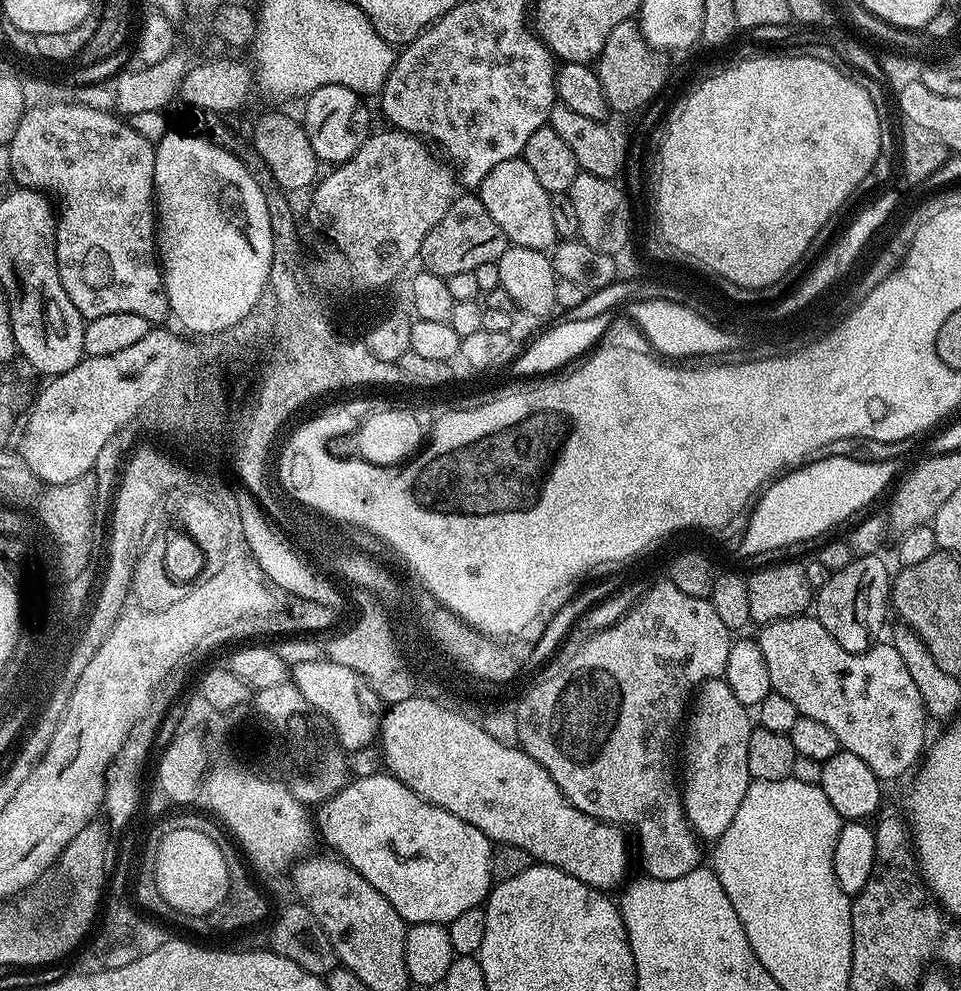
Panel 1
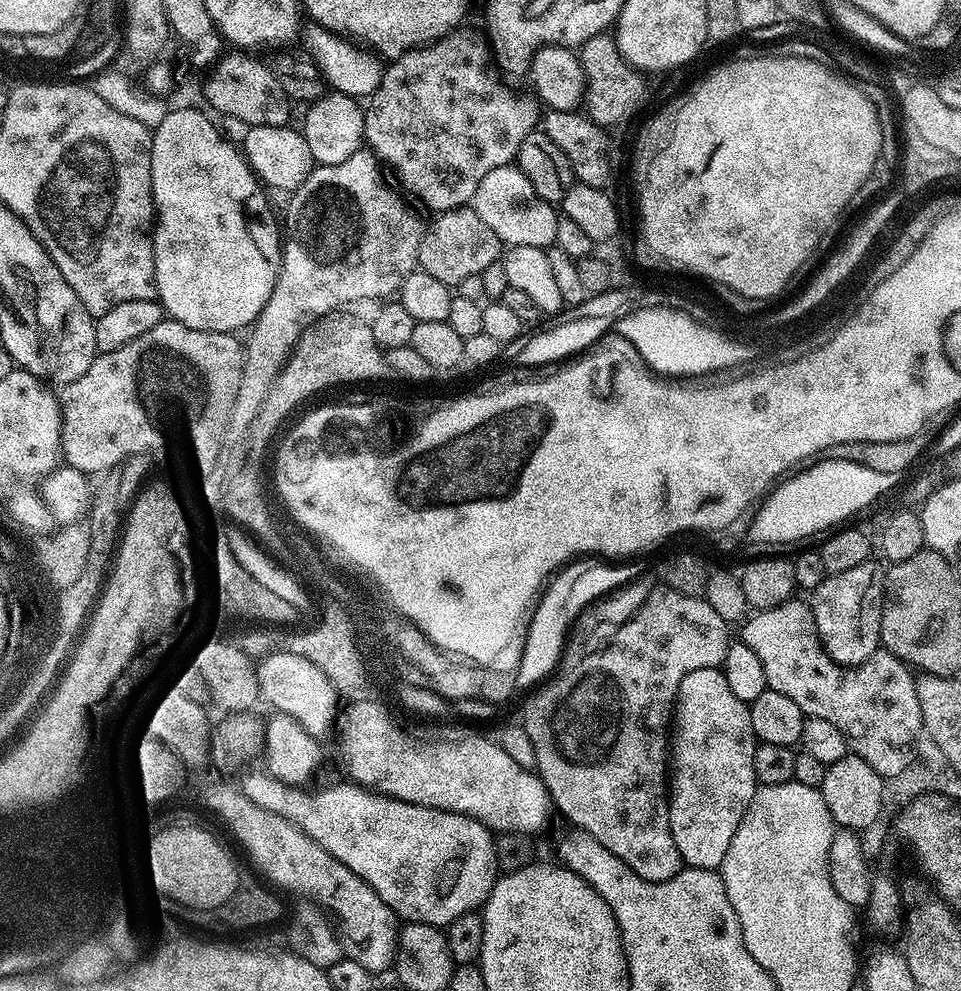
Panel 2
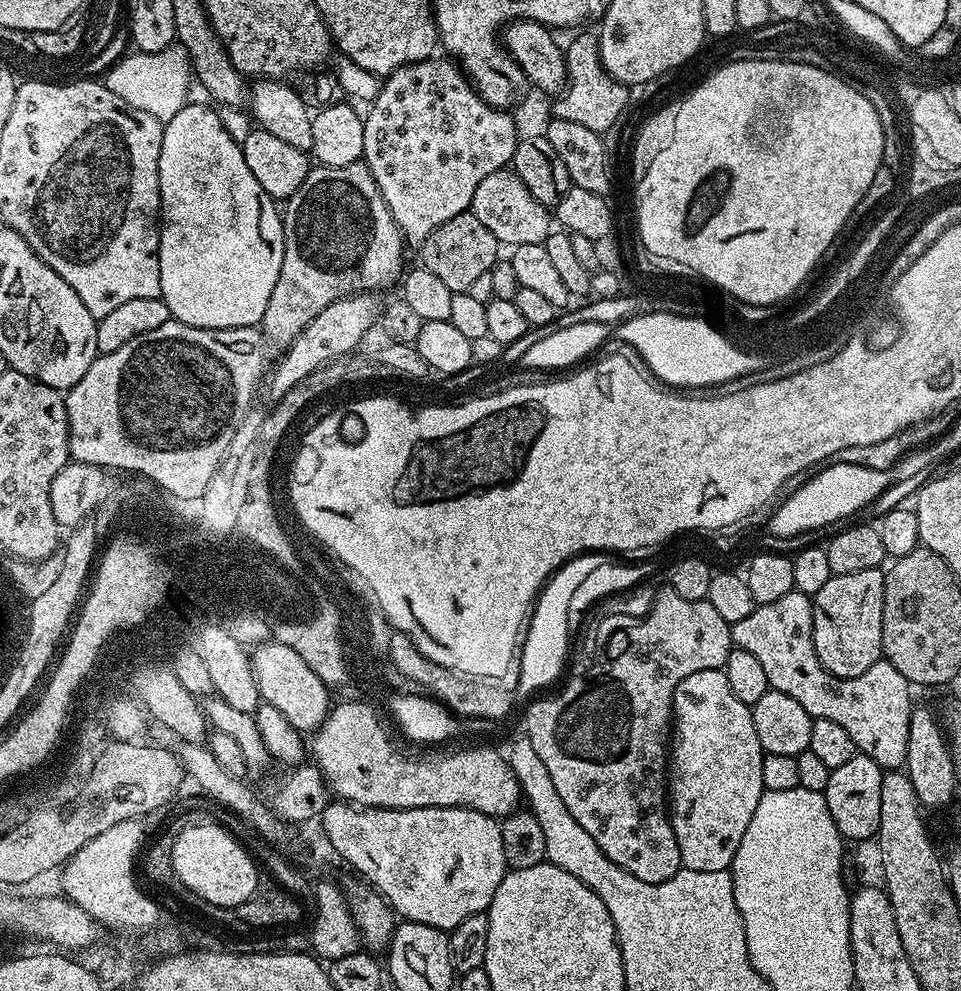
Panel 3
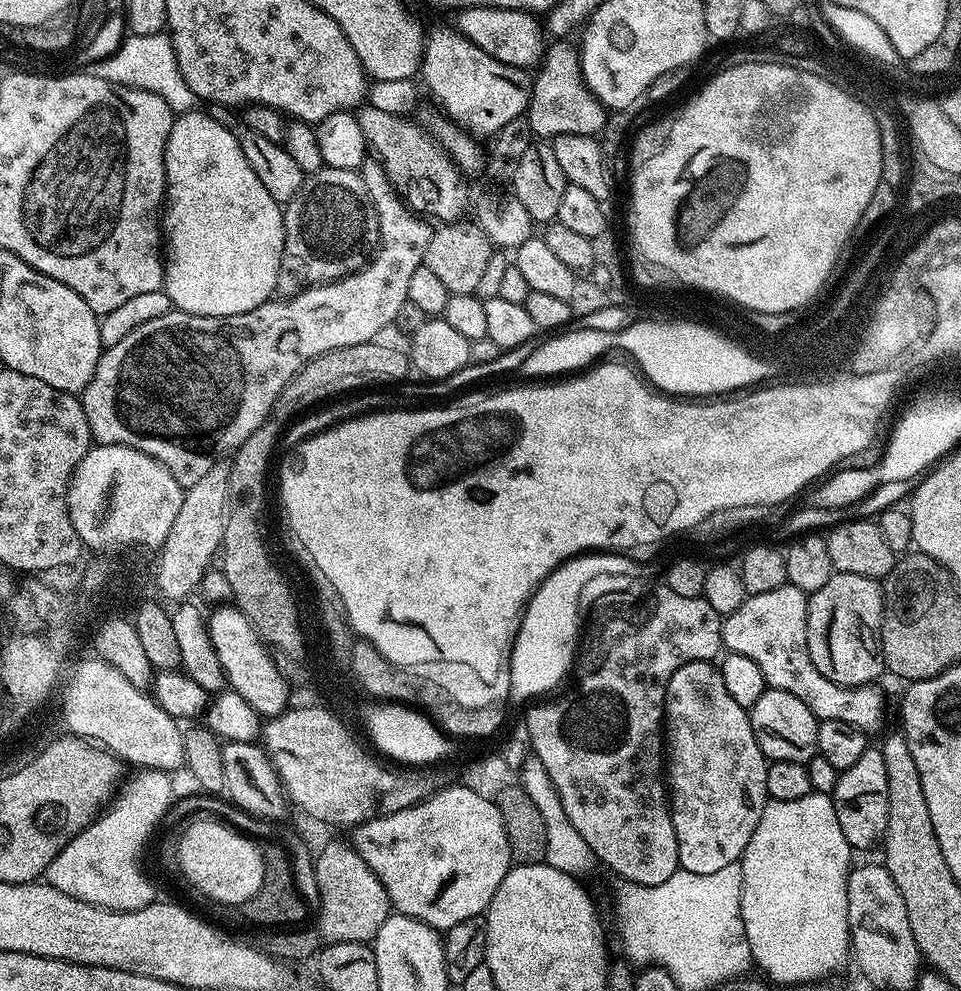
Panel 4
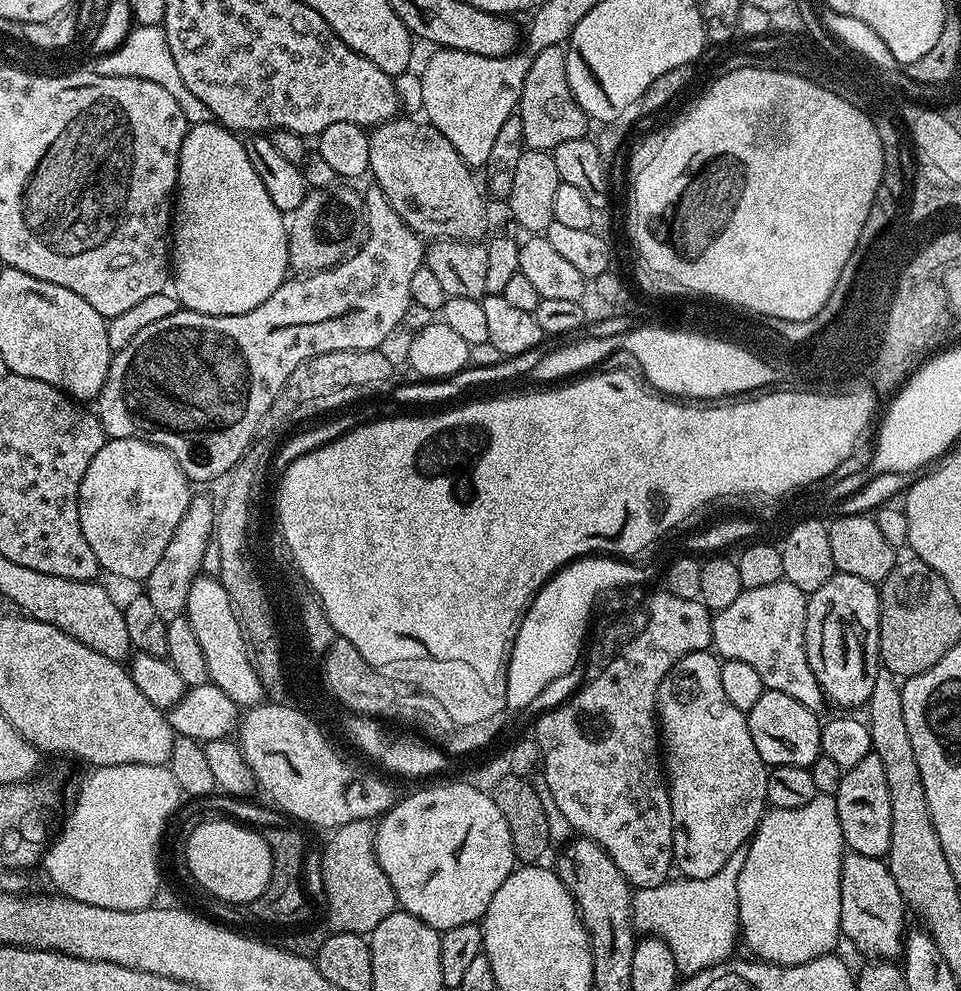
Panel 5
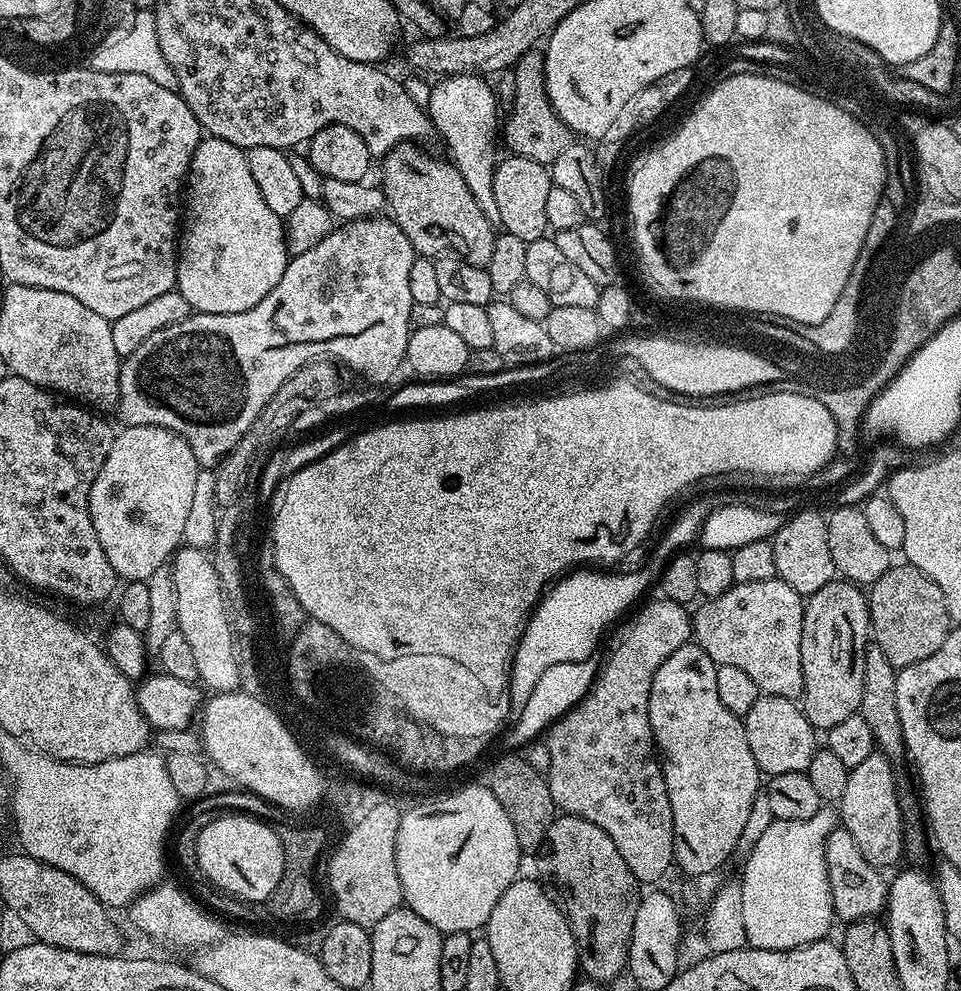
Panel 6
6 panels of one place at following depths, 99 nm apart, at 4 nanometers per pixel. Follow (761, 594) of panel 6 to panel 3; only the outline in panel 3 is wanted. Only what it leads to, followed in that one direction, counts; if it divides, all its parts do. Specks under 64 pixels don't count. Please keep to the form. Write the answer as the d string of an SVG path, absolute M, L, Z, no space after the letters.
M794 590L790 594L782 594L782 598L774 602L757 604L754 611L742 618L742 622L731 625L733 645L758 658L771 691L790 694L790 698L794 698L802 706L802 710L806 710L806 714L814 718L830 718L830 722L838 722L838 726L844 727L846 734L854 738L857 753L874 758L880 768L903 769L910 742L910 718L914 707L913 685L902 674L898 674L898 670L894 670L890 661L883 658L874 662L874 666L870 666L866 674L858 674L854 678L842 678L826 671L814 650L812 602L813 597Z

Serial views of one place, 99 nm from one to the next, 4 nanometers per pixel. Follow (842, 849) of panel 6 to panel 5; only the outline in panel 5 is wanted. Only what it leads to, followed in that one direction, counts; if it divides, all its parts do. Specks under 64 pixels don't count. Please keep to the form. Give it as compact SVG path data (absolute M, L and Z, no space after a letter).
M848 852L840 871L840 889L840 931L843 939L852 940L853 946L858 951L865 952L868 958L895 961L904 950L906 905L887 863L878 856Z

